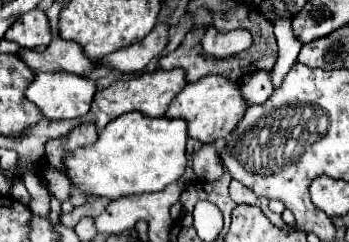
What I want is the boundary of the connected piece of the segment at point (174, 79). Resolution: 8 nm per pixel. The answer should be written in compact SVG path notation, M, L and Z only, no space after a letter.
M173 68L173 70L153 70L153 72L145 72L137 78L131 80L115 80L111 86L97 90L93 104L91 104L91 114L95 118L97 128L103 128L105 124L109 124L111 120L115 120L117 116L125 114L125 112L133 112L133 110L141 110L147 116L163 116L169 108L169 104L173 102L173 98L187 86L187 72L183 68Z

